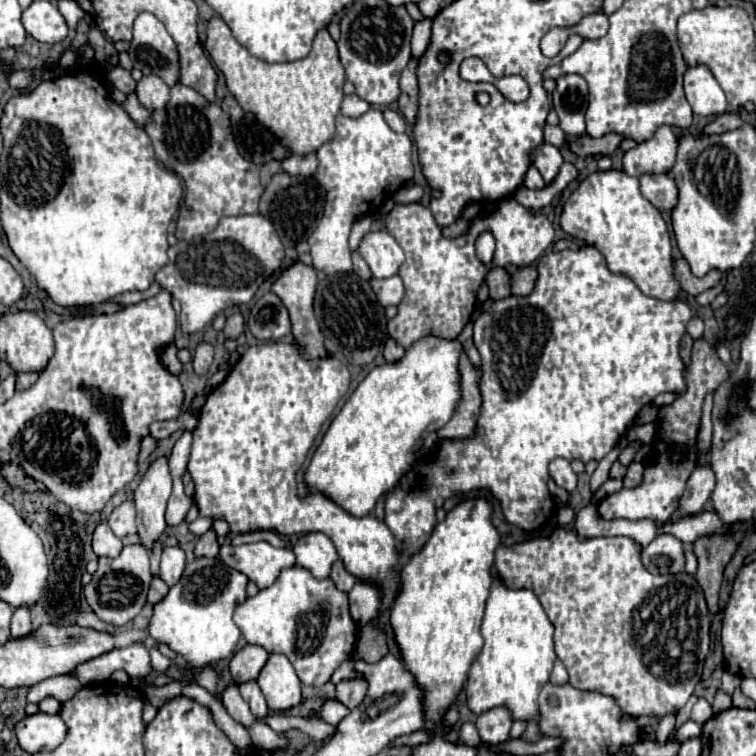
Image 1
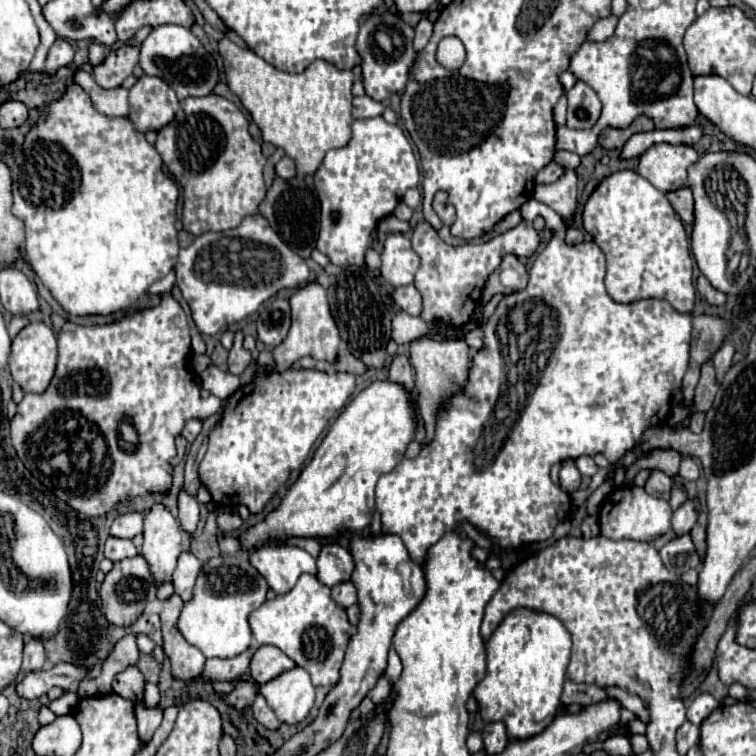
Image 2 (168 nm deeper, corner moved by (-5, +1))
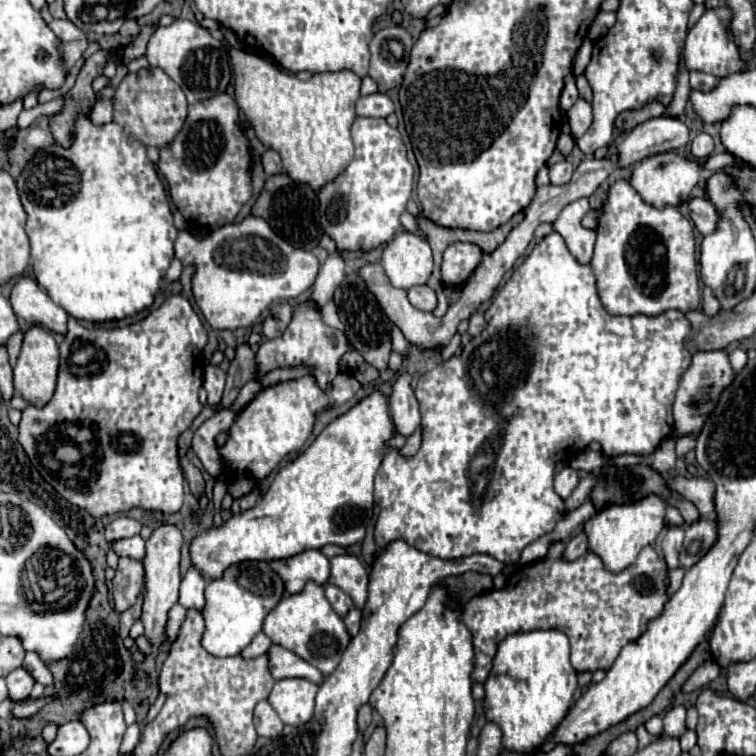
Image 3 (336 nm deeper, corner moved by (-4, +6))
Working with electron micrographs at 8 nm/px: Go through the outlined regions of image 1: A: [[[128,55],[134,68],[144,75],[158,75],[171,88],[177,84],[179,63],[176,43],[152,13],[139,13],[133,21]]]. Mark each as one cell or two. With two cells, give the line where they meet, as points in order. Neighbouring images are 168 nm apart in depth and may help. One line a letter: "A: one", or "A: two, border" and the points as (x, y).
A: one

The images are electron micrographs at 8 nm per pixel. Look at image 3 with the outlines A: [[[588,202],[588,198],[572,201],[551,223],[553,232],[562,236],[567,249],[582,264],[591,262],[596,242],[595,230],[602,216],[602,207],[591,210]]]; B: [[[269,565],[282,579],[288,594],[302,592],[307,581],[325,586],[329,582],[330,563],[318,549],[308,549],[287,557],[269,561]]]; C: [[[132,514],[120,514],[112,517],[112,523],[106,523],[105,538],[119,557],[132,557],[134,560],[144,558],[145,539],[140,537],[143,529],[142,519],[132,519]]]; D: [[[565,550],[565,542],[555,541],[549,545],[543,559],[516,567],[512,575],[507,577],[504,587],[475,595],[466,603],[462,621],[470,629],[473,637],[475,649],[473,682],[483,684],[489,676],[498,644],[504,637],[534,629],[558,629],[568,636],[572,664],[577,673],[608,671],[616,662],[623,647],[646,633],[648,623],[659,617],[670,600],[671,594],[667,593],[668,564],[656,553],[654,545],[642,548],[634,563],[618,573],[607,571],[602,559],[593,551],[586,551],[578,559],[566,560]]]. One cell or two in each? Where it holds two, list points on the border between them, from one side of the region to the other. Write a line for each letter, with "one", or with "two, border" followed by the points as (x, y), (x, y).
A: two, border (590, 209), (581, 218), (580, 223), (585, 228), (591, 228), (594, 231)
B: one
C: two, border (138, 534), (118, 538), (110, 543)
D: one

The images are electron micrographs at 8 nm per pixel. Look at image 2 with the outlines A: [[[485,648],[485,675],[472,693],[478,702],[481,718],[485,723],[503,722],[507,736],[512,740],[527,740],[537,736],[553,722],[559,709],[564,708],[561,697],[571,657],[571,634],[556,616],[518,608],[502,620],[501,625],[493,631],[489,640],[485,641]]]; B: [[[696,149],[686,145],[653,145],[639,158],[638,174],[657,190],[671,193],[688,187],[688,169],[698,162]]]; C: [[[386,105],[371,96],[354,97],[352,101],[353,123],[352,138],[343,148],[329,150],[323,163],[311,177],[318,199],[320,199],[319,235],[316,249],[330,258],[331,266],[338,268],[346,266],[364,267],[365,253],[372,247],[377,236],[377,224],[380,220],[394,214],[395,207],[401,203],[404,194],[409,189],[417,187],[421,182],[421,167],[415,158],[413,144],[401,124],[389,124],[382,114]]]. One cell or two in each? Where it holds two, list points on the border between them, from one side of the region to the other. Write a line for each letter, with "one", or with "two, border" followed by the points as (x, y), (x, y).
A: one
B: one
C: two, border (381, 116), (367, 118), (354, 119)

